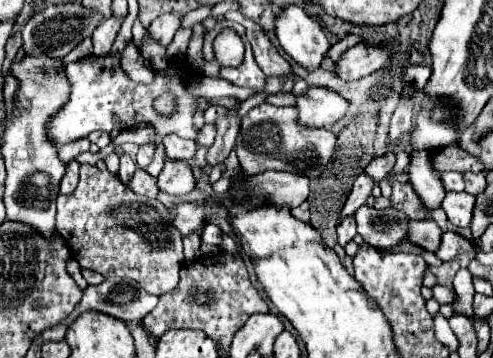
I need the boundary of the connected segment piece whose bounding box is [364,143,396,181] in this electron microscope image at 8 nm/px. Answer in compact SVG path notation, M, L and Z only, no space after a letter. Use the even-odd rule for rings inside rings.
M388 143L388 151L386 151L386 155L382 155L382 157L374 157L374 159L368 163L368 167L366 167L364 171L370 171L370 175L374 175L374 181L380 181L380 179L394 167L394 163L396 163L394 145Z

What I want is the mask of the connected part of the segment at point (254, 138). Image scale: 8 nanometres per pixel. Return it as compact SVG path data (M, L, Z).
M262 103L242 119L240 137L236 141L236 153L246 175L258 175L262 171L274 169L306 175L312 179L318 177L332 161L336 141L338 137L328 129L300 125L296 107L274 107Z

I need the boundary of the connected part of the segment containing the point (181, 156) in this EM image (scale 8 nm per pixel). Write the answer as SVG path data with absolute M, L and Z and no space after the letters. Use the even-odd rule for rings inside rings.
M166 135L162 139L164 147L166 147L166 157L172 159L172 161L186 161L190 163L196 155L196 141L188 141L188 139L182 139L178 135Z

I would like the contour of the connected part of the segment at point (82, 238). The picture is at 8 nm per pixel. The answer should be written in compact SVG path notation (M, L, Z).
M94 165L80 167L80 181L74 193L58 195L56 229L66 241L72 259L82 267L94 269L104 277L128 277L138 281L146 291L164 295L178 285L178 273L182 269L182 235L170 221L170 209L158 199L142 199L142 195L122 185L110 171L100 171Z

